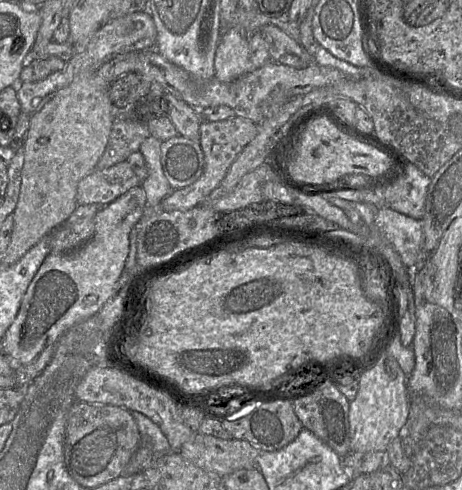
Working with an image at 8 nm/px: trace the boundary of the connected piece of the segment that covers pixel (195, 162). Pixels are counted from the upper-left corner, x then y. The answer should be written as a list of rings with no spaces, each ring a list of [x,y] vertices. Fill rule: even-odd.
[[[183,136],[161,142],[161,164],[172,189],[194,183],[204,168],[204,153],[200,143]]]

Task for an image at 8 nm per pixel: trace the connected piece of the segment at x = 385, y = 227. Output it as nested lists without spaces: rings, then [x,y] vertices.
[[[380,208],[375,226],[394,247],[406,267],[414,267],[423,247],[422,221],[390,208]]]

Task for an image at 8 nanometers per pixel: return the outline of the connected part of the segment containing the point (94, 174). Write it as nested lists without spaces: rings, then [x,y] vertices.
[[[127,161],[105,169],[95,169],[79,182],[77,203],[108,205],[128,190],[140,185],[140,179]]]

